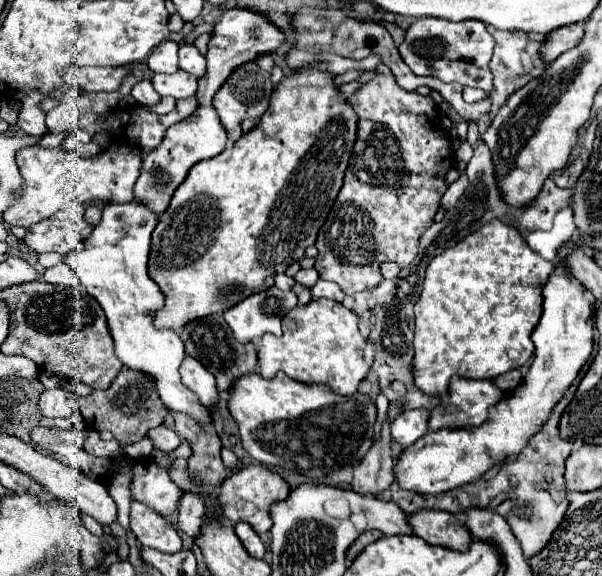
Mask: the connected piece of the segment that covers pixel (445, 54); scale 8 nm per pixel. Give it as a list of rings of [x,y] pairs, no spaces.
[[[421,17],[407,29],[405,41],[399,45],[401,59],[409,65],[415,75],[433,75],[445,83],[461,83],[467,87],[479,87],[487,95],[493,91],[493,73],[489,69],[495,39],[485,25],[473,23],[451,23],[439,17]]]

